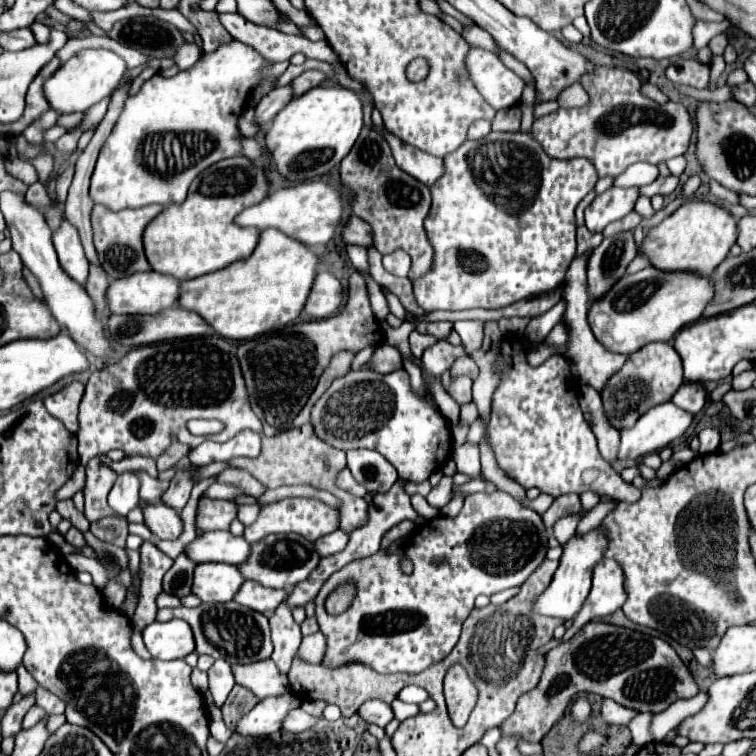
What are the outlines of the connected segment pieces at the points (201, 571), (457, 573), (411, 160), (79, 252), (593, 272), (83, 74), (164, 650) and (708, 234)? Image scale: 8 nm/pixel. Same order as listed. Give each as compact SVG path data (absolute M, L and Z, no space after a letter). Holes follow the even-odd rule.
M200 563L194 569L192 593L204 603L226 603L232 601L244 577L236 565L228 563Z
M506 491L468 495L456 519L438 515L432 519L432 523L426 523L410 533L410 539L406 541L406 557L414 563L412 575L404 575L400 571L400 561L404 557L402 553L386 555L384 551L380 551L372 557L352 561L350 565L334 573L328 583L324 583L318 597L314 599L316 619L320 631L326 637L326 653L322 665L328 669L336 669L350 663L362 663L382 675L420 673L428 669L430 665L450 655L450 651L458 643L462 623L474 609L474 599L478 595L494 595L508 587L520 587L542 565L546 551L548 531L536 511L520 505ZM348 581L356 587L354 601L344 613L328 615L324 609L326 597Z
M374 127L378 133L382 133L382 137L388 141L392 155L396 159L396 165L406 171L408 175L416 177L418 181L422 181L424 185L432 185L432 181L436 181L440 177L440 173L444 173L444 165L440 157L432 157L420 149L414 149L412 145L406 145L402 141L396 139L396 135L392 135L386 129L378 129Z
M62 221L60 229L52 235L52 241L58 253L60 267L68 273L68 277L84 285L88 277L88 259L84 255L76 227L70 221Z
M632 231L604 237L588 259L588 289L592 301L600 299L620 277L624 277L626 265L636 257L636 253Z
M82 49L50 75L50 79L44 83L44 97L48 105L60 115L86 111L116 89L124 71L126 63L116 53L108 49Z
M172 619L166 623L150 623L144 629L144 643L154 659L184 659L194 651L192 629L182 619Z
M686 201L680 209L676 209L670 217L666 217L660 225L652 227L640 253L650 261L654 269L660 271L690 271L698 275L710 275L720 261L728 257L732 243L736 241L736 219L718 205L702 203L702 201Z

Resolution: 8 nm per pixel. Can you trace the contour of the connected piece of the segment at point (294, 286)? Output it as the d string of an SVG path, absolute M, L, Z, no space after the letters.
M278 229L260 231L256 249L242 261L180 283L178 307L198 313L220 337L252 339L298 319L316 275L318 255Z

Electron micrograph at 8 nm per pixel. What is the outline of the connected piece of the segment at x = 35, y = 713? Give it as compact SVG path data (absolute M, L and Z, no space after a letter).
M34 705L34 707L26 713L26 717L24 717L24 721L22 721L22 729L30 729L30 727L36 725L44 715L46 715L44 709L40 709L38 705Z

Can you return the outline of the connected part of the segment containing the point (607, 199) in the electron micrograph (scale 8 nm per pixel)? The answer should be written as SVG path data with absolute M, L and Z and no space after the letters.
M610 187L598 195L586 209L586 227L596 233L602 231L608 223L622 219L634 209L638 199L638 187Z

